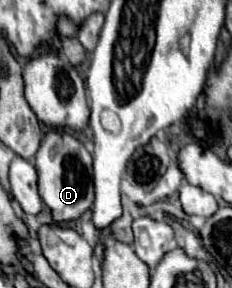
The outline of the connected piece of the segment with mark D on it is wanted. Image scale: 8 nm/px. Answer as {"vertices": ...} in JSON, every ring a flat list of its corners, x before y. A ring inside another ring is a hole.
{"vertices":[[49,131,35,155,37,187,43,203,51,209,51,217,57,223,69,223,79,219,87,209,91,209,95,199,91,155,83,143,63,131]]}

